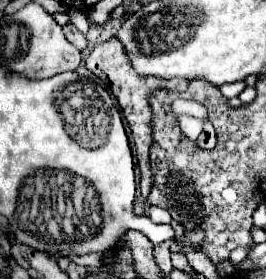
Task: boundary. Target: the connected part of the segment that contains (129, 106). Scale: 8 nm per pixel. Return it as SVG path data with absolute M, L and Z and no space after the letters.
M117 37L97 45L91 55L87 57L85 61L85 67L95 73L103 83L109 85L109 89L113 91L113 95L117 97L119 105L121 105L121 111L131 127L131 133L133 133L133 141L135 141L135 147L137 147L137 159L139 159L139 169L141 171L141 181L139 187L141 187L141 193L143 197L149 195L153 184L151 165L149 165L149 147L151 147L151 121L153 121L153 113L151 113L151 105L147 101L147 97L155 91L155 89L167 89L167 91L177 91L177 93L183 93L189 85L187 79L161 79L161 77L143 77L139 75L129 57L127 57L127 51L125 47L121 45L121 41Z

